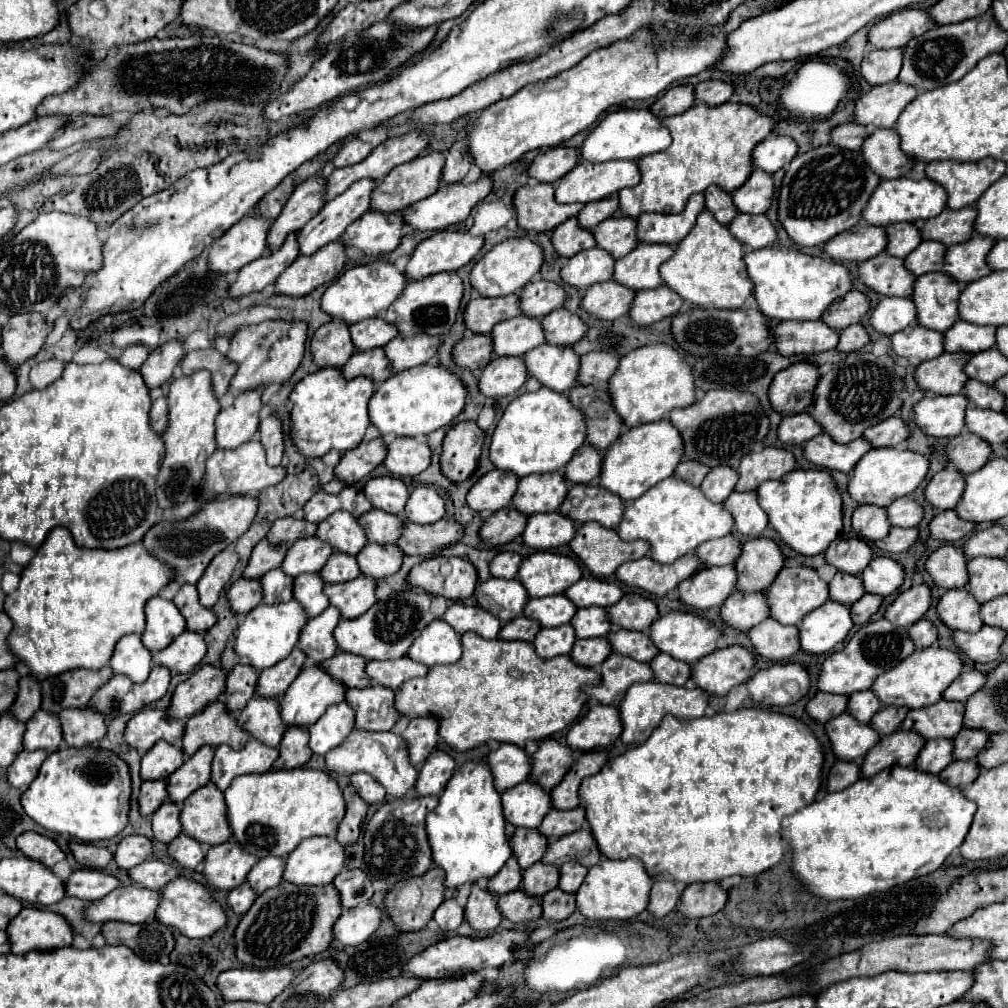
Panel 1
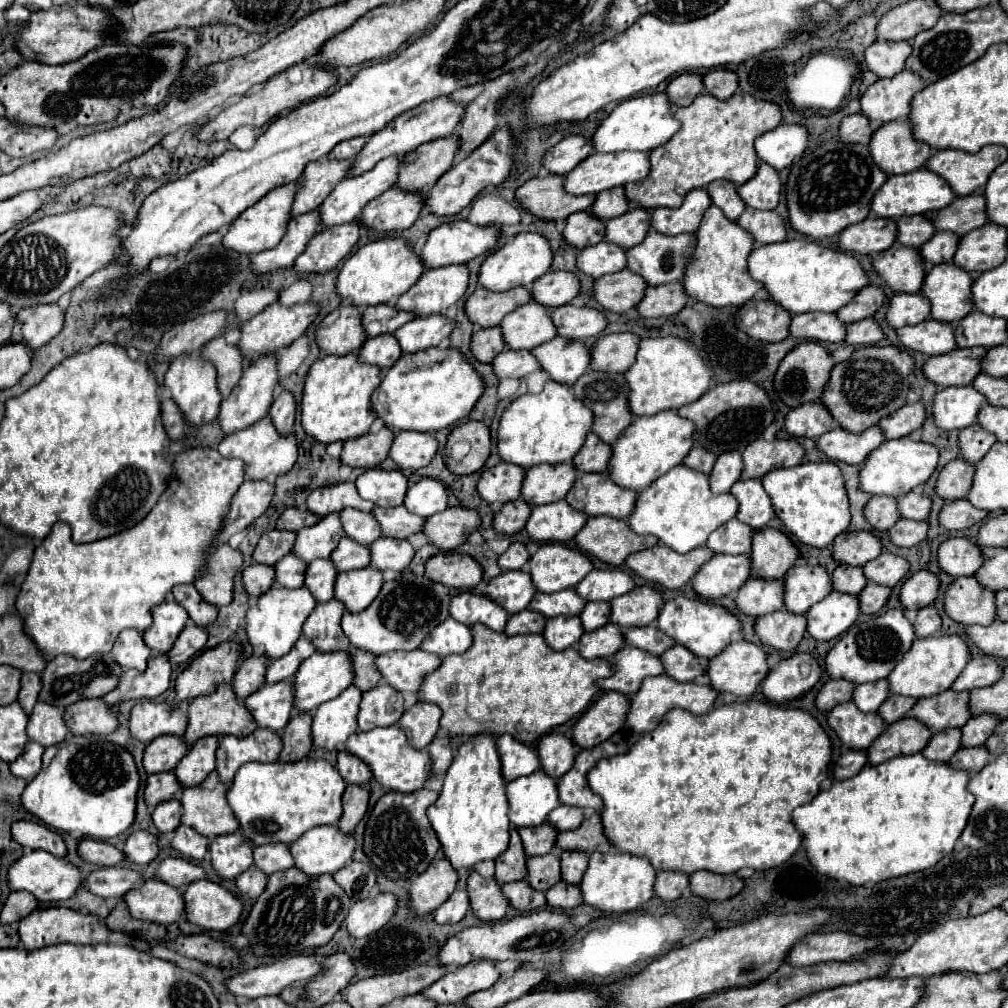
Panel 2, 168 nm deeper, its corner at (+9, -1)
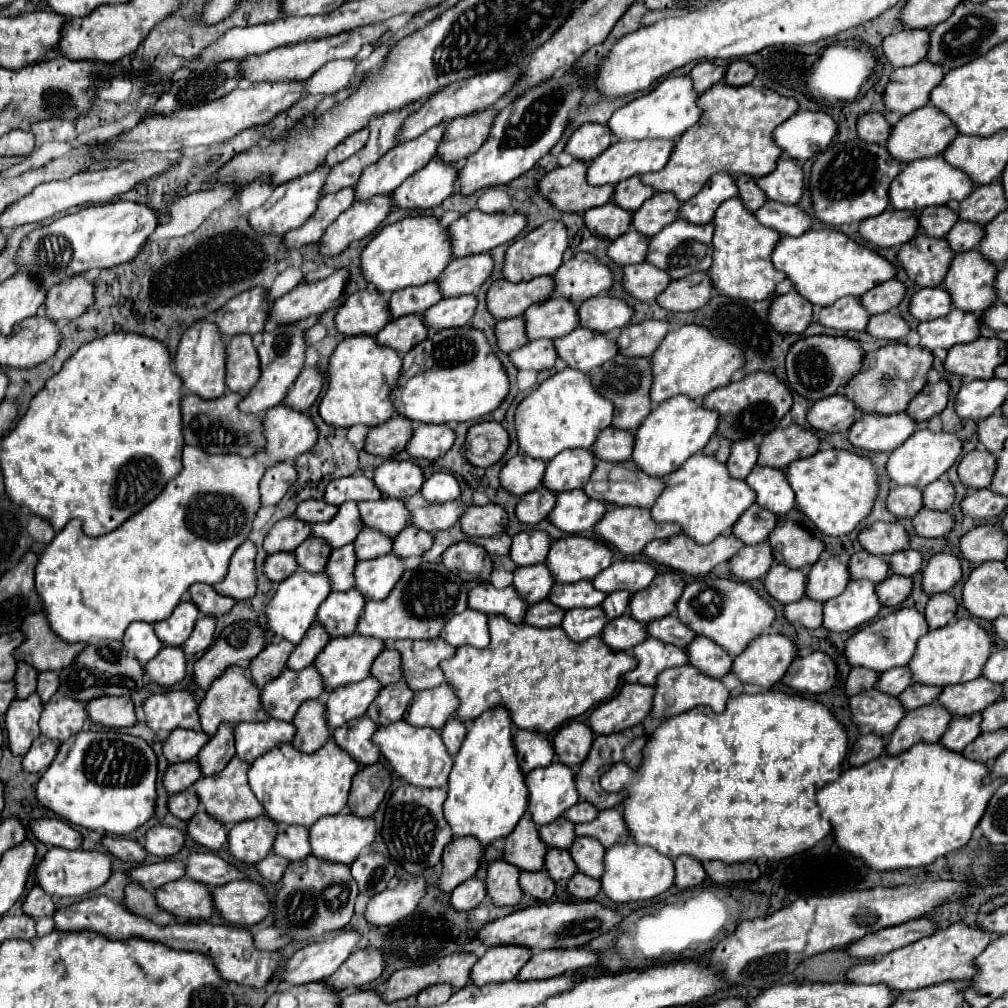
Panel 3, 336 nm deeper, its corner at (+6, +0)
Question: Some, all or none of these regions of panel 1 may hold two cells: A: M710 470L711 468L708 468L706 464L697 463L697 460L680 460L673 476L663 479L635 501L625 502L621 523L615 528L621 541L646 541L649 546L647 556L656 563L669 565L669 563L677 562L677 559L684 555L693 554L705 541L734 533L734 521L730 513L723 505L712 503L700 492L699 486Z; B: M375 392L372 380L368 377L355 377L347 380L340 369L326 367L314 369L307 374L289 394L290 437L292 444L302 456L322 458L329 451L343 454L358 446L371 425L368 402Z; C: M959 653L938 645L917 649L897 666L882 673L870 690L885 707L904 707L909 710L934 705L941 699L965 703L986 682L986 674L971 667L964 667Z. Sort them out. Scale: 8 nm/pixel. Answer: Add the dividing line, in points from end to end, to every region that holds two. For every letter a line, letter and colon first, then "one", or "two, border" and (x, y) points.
A: two, border (672, 476), (677, 476), (698, 487)
B: one
C: two, border (964, 667), (941, 693), (941, 698)

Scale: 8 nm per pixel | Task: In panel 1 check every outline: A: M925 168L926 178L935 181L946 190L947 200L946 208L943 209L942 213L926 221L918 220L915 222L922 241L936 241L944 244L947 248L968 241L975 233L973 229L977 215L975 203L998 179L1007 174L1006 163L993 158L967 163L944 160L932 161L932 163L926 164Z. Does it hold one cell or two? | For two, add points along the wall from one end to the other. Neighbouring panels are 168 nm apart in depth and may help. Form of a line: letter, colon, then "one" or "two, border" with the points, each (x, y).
A: two, border (974, 206), (970, 205), (956, 209), (946, 208)

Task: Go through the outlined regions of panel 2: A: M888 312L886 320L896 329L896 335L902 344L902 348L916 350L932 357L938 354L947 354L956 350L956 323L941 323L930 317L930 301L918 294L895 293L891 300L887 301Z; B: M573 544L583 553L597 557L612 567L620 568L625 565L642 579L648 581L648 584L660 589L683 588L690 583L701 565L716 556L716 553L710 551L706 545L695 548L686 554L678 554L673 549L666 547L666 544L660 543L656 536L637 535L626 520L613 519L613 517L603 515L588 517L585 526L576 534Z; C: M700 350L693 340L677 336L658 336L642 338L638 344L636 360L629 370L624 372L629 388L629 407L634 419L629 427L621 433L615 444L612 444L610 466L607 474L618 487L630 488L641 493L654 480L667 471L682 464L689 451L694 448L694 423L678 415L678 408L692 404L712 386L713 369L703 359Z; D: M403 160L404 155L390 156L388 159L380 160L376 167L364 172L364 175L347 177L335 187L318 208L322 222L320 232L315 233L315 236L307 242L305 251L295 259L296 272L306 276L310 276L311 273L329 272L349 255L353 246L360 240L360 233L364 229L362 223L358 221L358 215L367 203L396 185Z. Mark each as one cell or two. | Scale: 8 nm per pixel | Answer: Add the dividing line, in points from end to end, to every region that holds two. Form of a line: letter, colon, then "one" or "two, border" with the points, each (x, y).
A: two, border (929, 318), (925, 318), (915, 324), (903, 325), (896, 329)
B: two, border (659, 543), (635, 551), (624, 560), (624, 564)
C: two, border (677, 409), (665, 409), (652, 415), (634, 416)
D: two, border (357, 219), (339, 224), (321, 228)

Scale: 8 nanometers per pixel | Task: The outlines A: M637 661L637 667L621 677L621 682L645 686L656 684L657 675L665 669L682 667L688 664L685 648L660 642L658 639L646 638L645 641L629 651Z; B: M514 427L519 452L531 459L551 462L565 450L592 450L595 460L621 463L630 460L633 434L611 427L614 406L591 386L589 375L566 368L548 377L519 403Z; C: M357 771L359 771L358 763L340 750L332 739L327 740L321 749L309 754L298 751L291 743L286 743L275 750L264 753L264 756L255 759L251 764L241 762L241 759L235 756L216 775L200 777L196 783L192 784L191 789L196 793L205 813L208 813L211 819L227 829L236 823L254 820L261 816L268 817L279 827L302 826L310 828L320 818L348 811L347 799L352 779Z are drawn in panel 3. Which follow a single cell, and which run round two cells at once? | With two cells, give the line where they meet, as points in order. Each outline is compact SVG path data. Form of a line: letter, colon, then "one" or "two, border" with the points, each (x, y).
A: one
B: two, border (610, 426), (605, 426), (596, 435), (591, 444), (591, 449)
C: two, border (250, 764), (246, 771), (246, 777), (251, 791), (263, 808), (264, 815)

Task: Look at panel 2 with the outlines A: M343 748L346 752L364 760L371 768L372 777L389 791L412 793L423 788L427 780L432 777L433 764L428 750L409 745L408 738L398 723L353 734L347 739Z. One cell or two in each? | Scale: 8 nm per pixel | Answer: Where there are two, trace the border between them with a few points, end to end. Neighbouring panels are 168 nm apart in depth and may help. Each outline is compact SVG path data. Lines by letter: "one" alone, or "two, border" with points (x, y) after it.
A: one

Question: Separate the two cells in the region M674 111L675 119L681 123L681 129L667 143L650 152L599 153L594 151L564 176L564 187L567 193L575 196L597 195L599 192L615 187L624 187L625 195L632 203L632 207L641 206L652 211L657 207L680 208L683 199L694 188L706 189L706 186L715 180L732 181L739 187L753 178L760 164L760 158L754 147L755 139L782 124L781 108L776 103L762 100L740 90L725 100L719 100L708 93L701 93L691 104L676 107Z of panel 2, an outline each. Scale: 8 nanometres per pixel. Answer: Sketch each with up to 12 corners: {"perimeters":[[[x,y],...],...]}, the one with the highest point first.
{"perimeters":[[[740,90],[676,107],[632,207],[680,208],[715,180],[755,176],[776,103]],[[593,152],[564,176],[569,195],[645,179],[650,152]]]}

